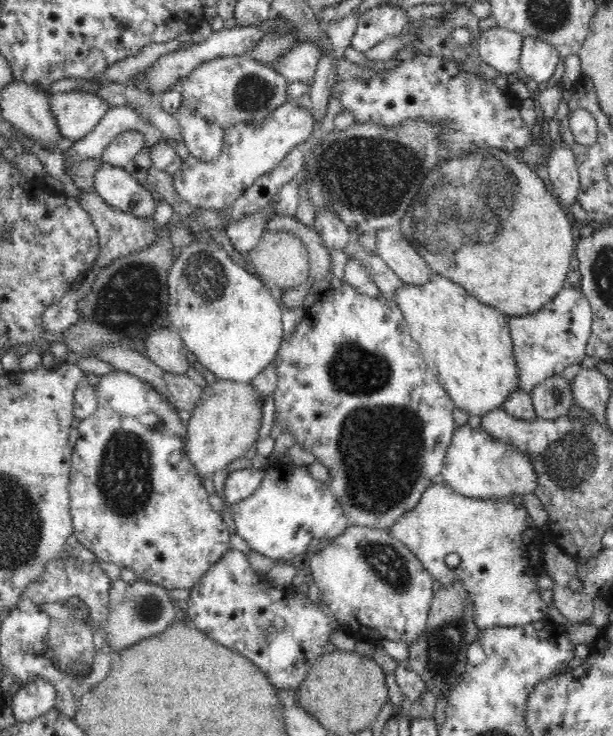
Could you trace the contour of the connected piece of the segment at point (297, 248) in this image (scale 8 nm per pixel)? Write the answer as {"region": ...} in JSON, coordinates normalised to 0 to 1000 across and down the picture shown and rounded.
{"region":[[[463,313],[434,314],[421,334],[406,341],[416,370],[436,385],[458,393],[486,391],[504,375],[504,345],[498,332],[481,319]]]}

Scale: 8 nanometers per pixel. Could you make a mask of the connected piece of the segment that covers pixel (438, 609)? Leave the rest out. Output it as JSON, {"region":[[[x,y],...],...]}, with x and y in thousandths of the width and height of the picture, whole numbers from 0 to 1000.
{"region":[[[739,792],[737,796],[718,799],[706,810],[695,853],[666,876],[664,906],[682,916],[693,935],[710,943],[711,948],[726,943],[731,950],[760,908],[763,880],[780,859],[773,822],[757,795]]]}

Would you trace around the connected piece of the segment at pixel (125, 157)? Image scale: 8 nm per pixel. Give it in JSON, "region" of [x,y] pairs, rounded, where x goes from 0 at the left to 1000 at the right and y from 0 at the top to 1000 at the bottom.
{"region":[[[222,177],[199,179],[186,186],[163,213],[173,223],[202,227],[237,197],[238,192],[232,179]]]}

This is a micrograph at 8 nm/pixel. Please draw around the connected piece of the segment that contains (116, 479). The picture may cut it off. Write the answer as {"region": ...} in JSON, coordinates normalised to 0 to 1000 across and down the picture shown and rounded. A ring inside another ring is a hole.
{"region":[[[188,503],[178,508],[165,511],[158,523],[160,554],[150,565],[134,569],[126,580],[127,595],[117,615],[117,643],[114,644],[113,675],[114,698],[119,707],[119,726],[135,743],[144,745],[155,753],[155,758],[163,758],[173,764],[186,764],[192,770],[212,772],[223,783],[223,788],[251,792],[269,802],[299,799],[310,802],[321,795],[326,784],[346,769],[361,761],[361,755],[377,745],[377,728],[362,708],[362,700],[346,692],[339,681],[341,670],[330,659],[330,649],[320,643],[316,632],[310,629],[302,613],[302,595],[305,594],[303,576],[297,572],[290,561],[284,558],[284,552],[274,546],[274,541],[261,537],[251,524],[235,519],[232,515],[204,504]],[[235,563],[254,563],[258,571],[248,579],[238,579],[232,573]]]}

